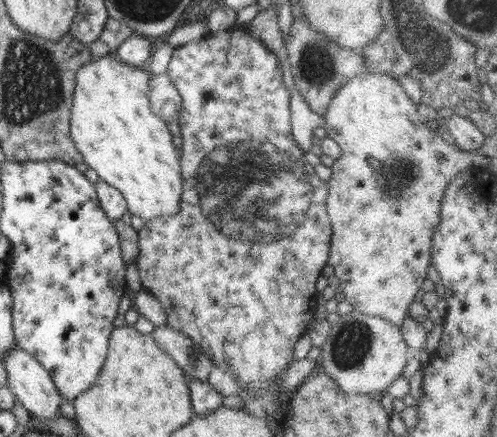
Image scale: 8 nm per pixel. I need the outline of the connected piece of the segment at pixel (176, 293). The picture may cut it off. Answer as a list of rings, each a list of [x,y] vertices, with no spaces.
[[[236,28],[222,31],[216,34],[208,34],[198,41],[186,43],[173,49],[171,60],[166,72],[170,80],[182,97],[181,117],[177,120],[181,128],[181,136],[184,140],[181,150],[181,178],[183,192],[181,194],[181,208],[178,215],[159,217],[153,222],[146,223],[142,230],[138,231],[138,257],[136,265],[140,273],[140,279],[144,290],[152,293],[160,303],[164,312],[168,315],[166,326],[186,333],[202,347],[202,351],[210,356],[216,367],[228,367],[236,375],[236,381],[240,383],[242,390],[236,392],[245,406],[242,411],[249,412],[255,402],[262,405],[265,418],[274,419],[277,413],[277,401],[280,392],[276,390],[276,379],[288,369],[290,362],[294,361],[294,346],[298,339],[304,335],[318,304],[319,293],[316,290],[318,277],[329,259],[330,240],[332,238],[332,226],[327,214],[327,198],[329,187],[327,182],[320,180],[315,174],[313,166],[307,162],[305,154],[295,144],[291,131],[290,92],[282,81],[282,69],[278,55],[271,51],[248,28]]]

